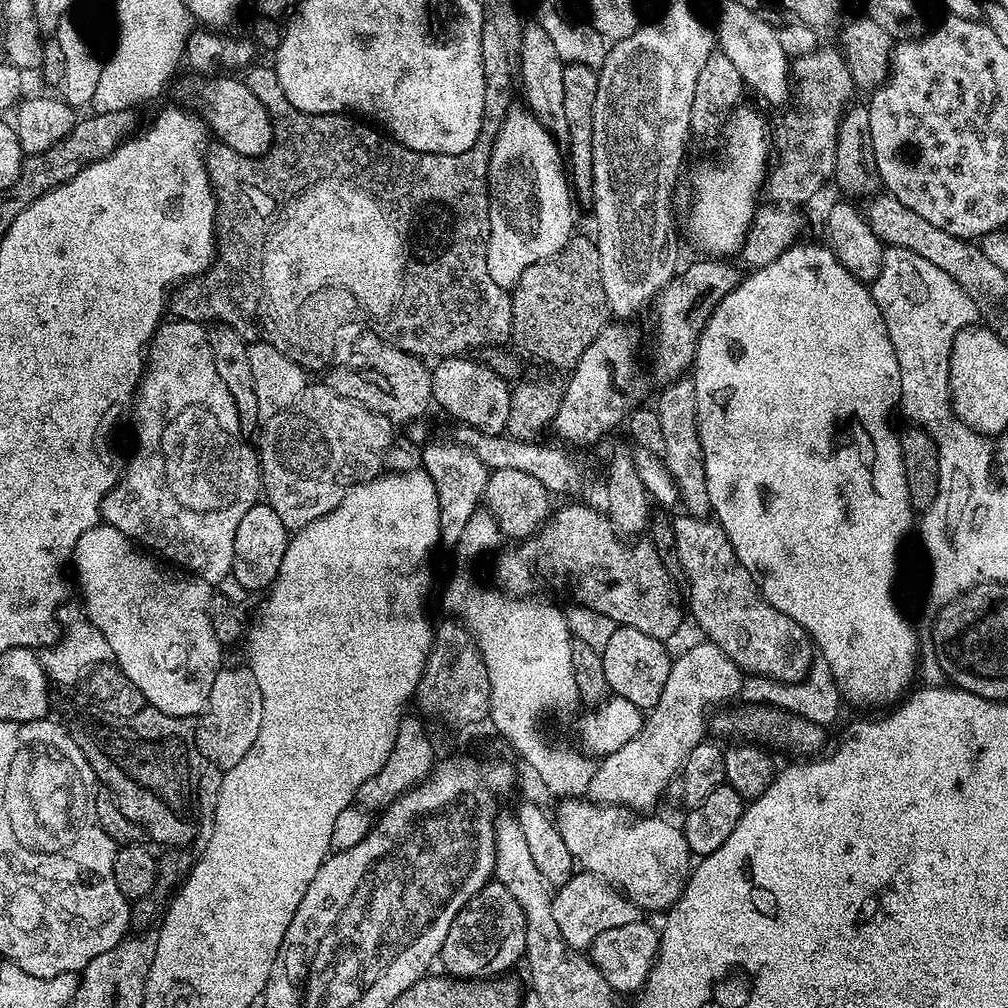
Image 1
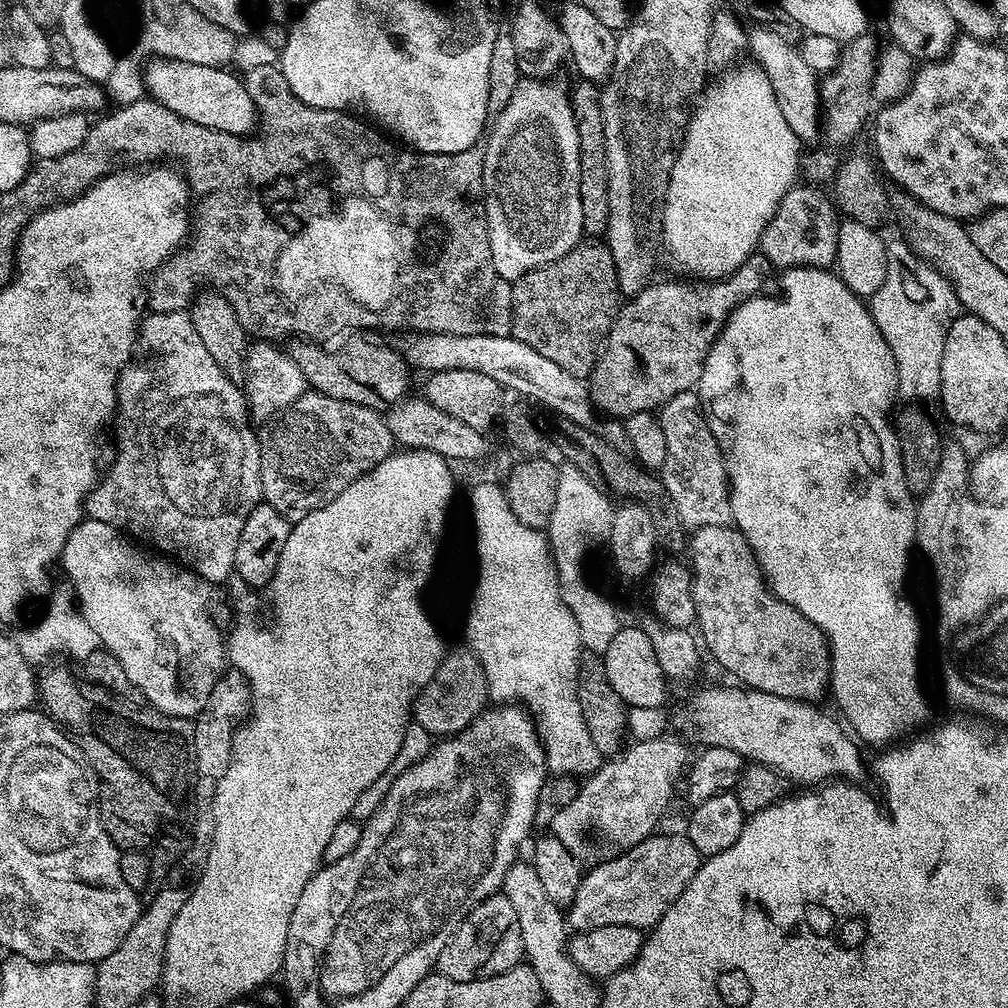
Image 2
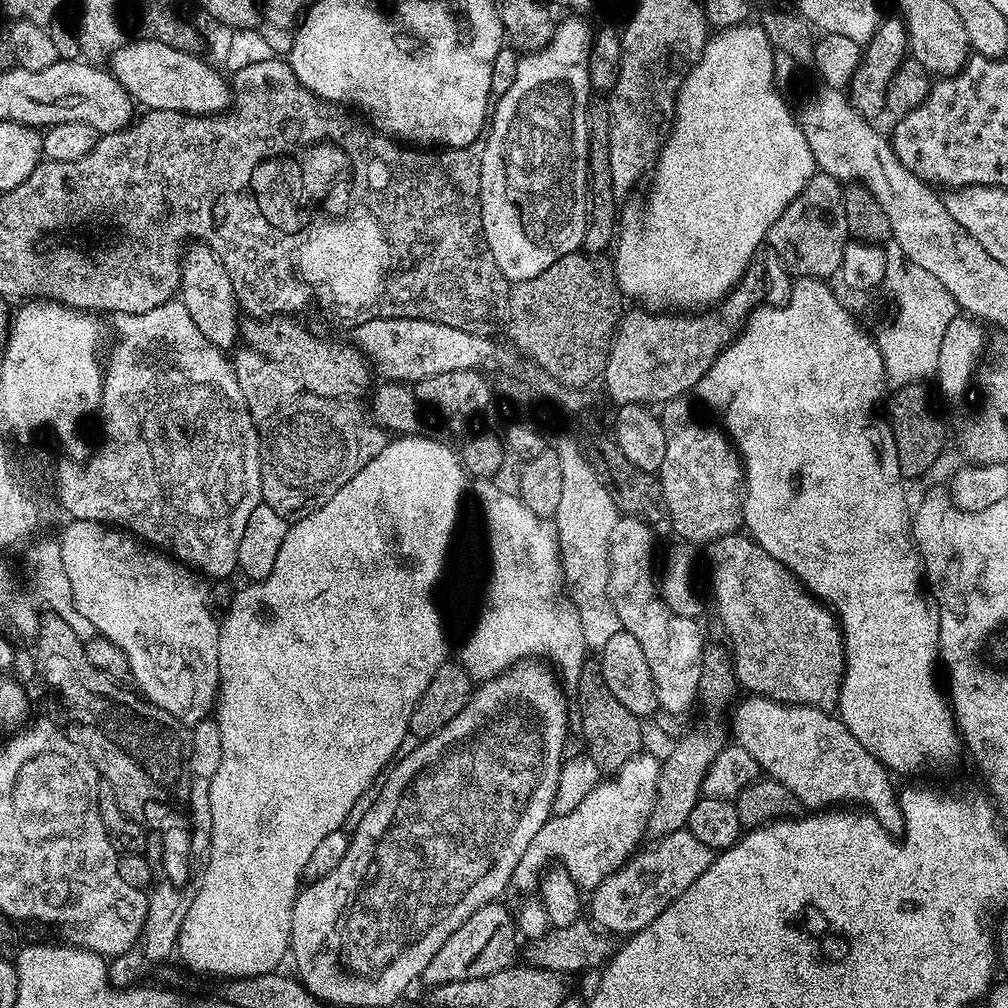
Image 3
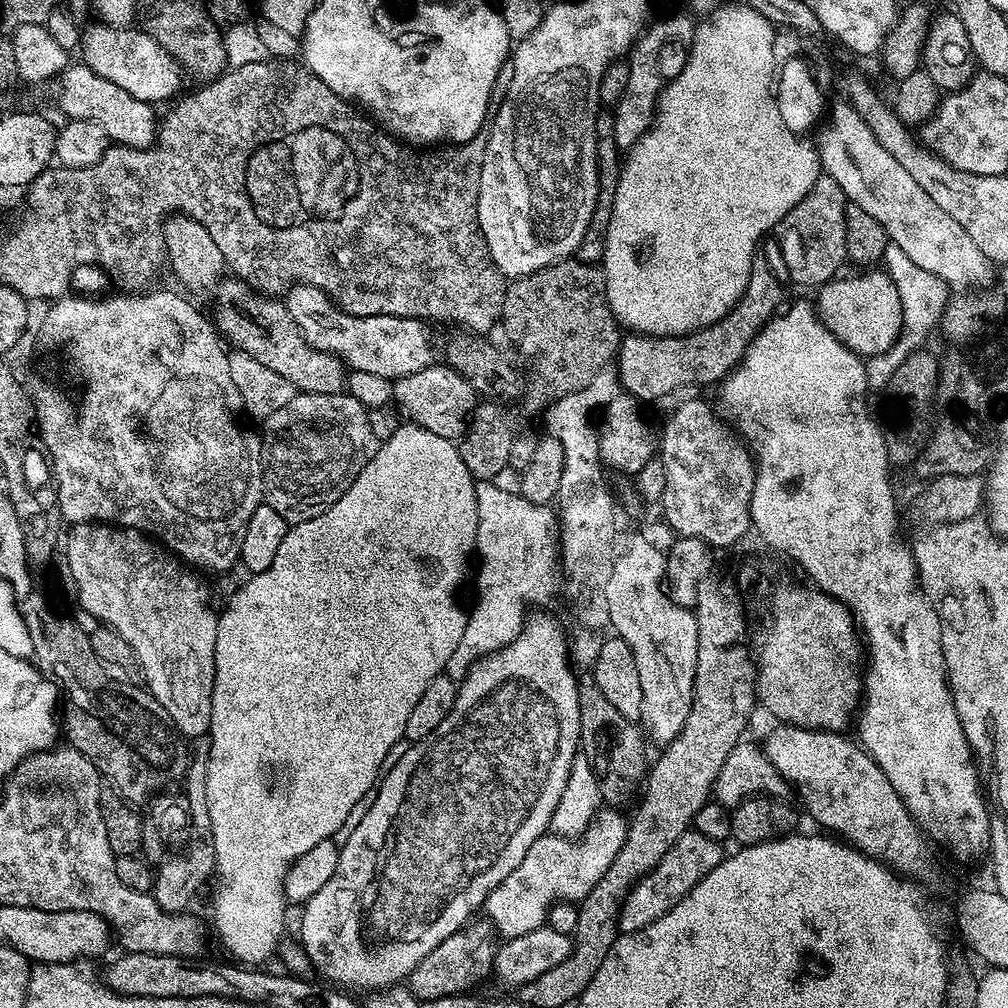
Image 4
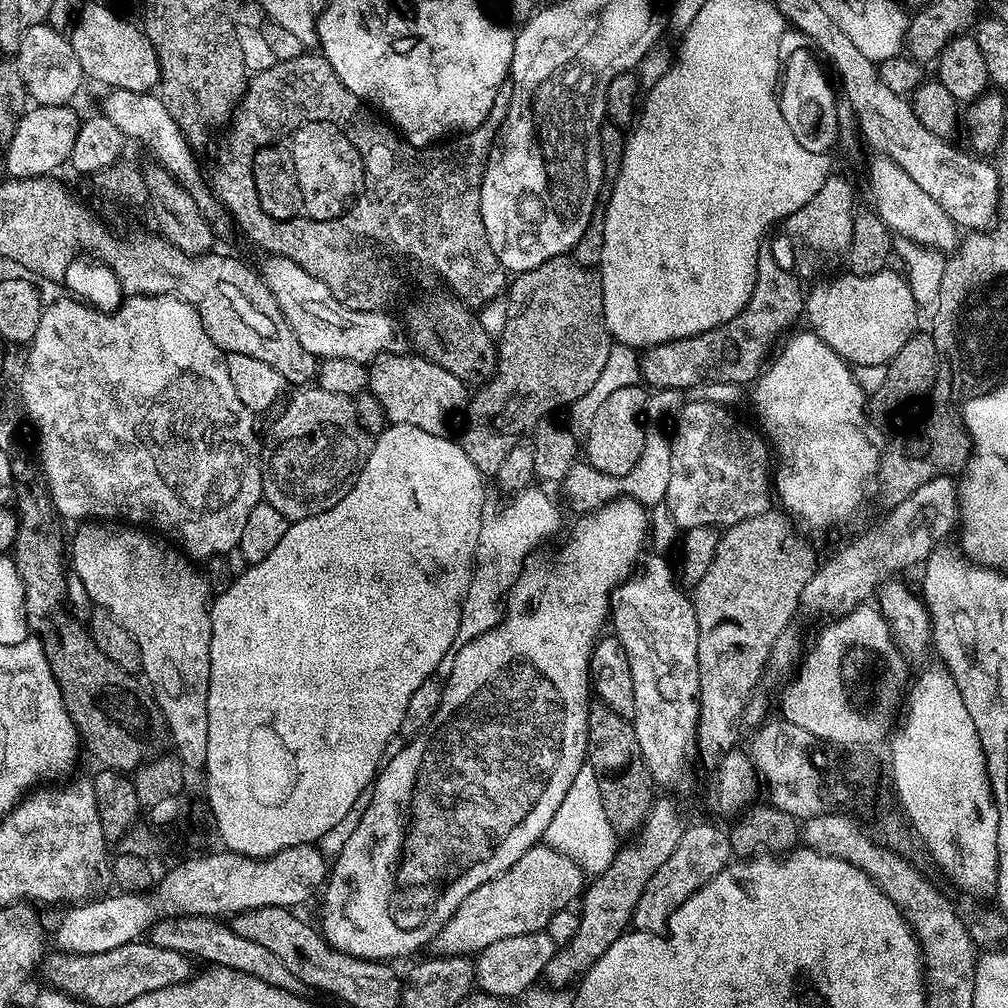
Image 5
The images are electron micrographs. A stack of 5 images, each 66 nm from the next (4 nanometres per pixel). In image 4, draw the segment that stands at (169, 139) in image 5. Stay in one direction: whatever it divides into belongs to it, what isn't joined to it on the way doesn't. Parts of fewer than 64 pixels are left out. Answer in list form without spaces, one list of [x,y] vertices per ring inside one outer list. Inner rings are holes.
[[[75,64],[60,73],[55,85],[56,104],[65,112],[68,120],[98,122],[98,126],[106,130],[109,141],[131,148],[148,148],[156,142],[158,112],[156,116],[157,109],[153,105],[147,100],[134,98],[134,94],[126,94],[126,90],[122,90],[122,86],[114,86],[114,82],[106,82],[102,74],[94,74],[87,64]]]

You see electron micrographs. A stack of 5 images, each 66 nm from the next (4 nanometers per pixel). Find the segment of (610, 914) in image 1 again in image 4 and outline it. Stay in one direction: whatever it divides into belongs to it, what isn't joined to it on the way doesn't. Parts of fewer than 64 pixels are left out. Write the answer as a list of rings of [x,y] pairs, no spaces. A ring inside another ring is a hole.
[[[695,830],[684,832],[682,838],[678,838],[678,842],[674,842],[671,850],[664,855],[662,862],[658,862],[658,866],[651,868],[628,891],[628,897],[620,908],[619,931],[642,930],[662,918],[662,914],[670,911],[689,890],[702,882],[702,878],[706,878],[706,874],[710,874],[710,870],[714,870],[714,866],[720,864],[726,855],[725,849],[720,848],[723,848],[721,841],[706,838],[706,834]]]

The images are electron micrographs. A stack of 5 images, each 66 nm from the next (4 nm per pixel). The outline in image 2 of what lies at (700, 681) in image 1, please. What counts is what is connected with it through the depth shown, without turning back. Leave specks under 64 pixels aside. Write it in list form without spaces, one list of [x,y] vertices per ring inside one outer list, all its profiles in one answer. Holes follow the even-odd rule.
[[[672,734],[655,736],[653,740],[638,740],[629,745],[619,754],[605,759],[599,770],[577,787],[576,796],[555,809],[550,832],[568,849],[579,850],[584,844],[584,835],[591,828],[604,832],[605,842],[616,848],[612,850],[633,848],[657,831],[656,823],[663,818],[672,800],[676,779],[679,776],[681,779],[690,755],[684,749],[685,741],[675,740]]]

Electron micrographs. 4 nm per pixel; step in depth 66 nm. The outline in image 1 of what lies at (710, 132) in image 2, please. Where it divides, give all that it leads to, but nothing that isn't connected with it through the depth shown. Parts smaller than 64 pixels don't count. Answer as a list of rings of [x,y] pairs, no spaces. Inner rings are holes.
[[[744,107],[732,112],[722,131],[722,140],[728,145],[720,152],[720,168],[704,164],[692,176],[688,236],[704,251],[701,253],[712,258],[728,258],[731,252],[741,251],[758,209],[756,195],[761,195],[770,168],[768,151],[771,153],[774,148],[770,126],[768,130],[767,122],[754,109]]]

